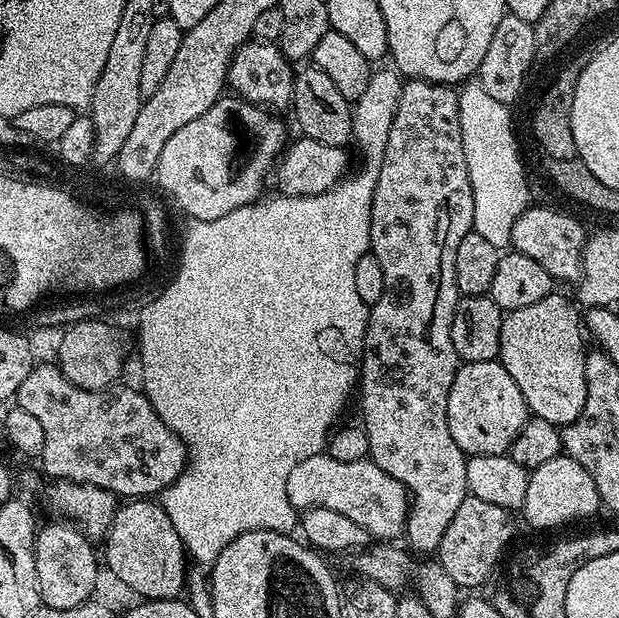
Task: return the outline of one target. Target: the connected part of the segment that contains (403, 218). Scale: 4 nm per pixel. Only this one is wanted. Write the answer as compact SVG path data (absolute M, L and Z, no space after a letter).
M410 79L403 84L400 99L396 107L396 119L392 119L392 131L388 131L388 145L384 147L384 159L380 163L380 175L376 179L376 191L372 195L372 215L370 216L370 248L376 259L380 259L380 271L384 271L384 295L376 304L370 306L370 318L366 328L366 338L362 348L360 362L360 393L362 389L362 418L360 424L368 435L370 444L369 460L375 461L392 479L400 482L410 494L410 514L406 517L405 540L410 540L409 548L437 550L444 531L448 531L448 523L456 515L456 507L464 503L468 495L466 488L467 454L452 439L452 431L448 431L448 391L452 391L452 379L456 379L456 371L460 358L456 347L452 347L452 315L456 311L459 291L456 287L456 247L460 247L460 239L474 228L474 200L472 199L472 183L468 179L468 163L464 159L464 143L460 131L460 111L458 110L457 92L449 85L432 85L421 79Z

